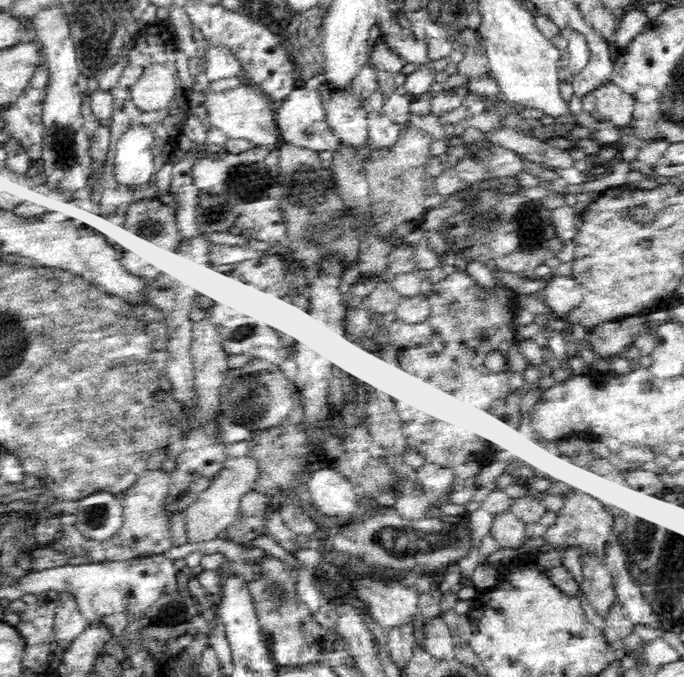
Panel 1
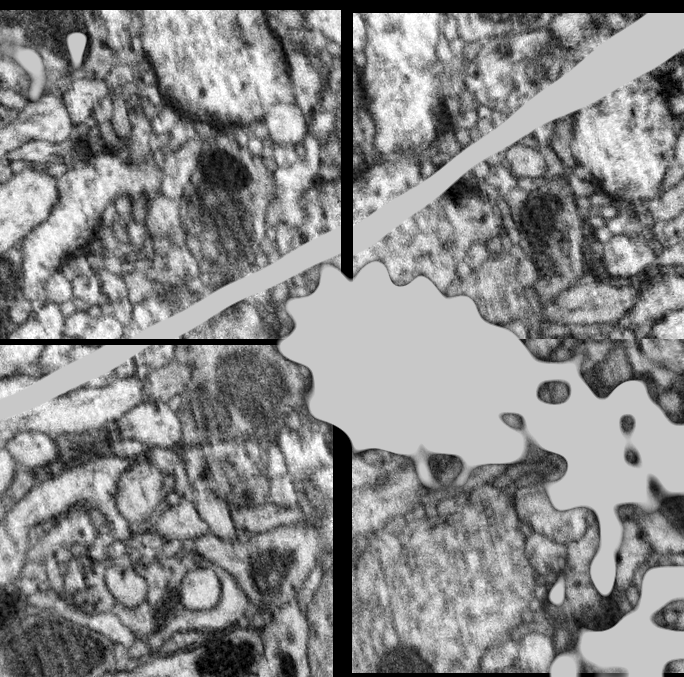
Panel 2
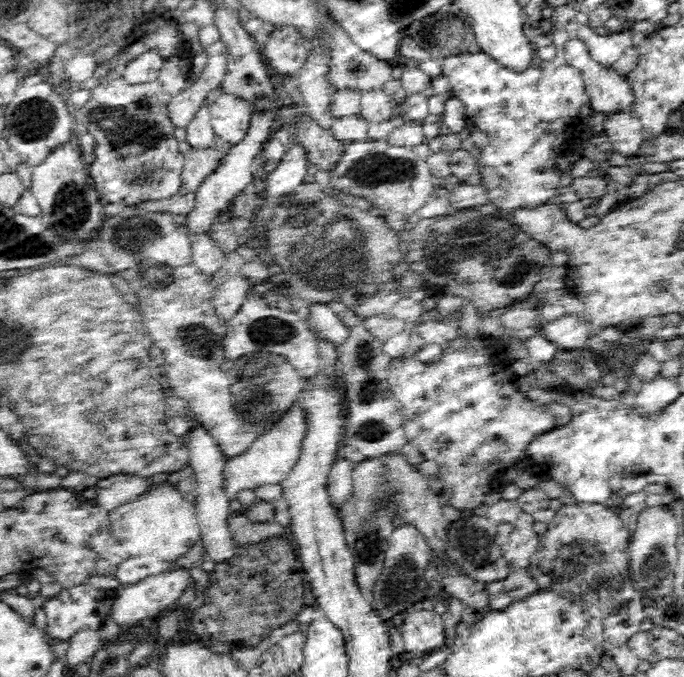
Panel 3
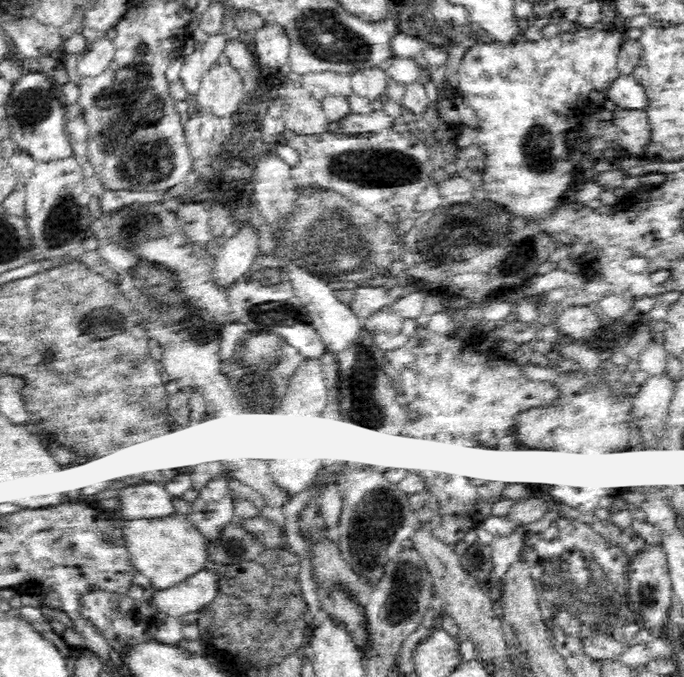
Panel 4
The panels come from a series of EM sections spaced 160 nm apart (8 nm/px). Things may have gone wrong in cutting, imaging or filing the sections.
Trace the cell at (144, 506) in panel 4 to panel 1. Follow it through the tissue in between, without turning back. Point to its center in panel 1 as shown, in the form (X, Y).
(99, 515)

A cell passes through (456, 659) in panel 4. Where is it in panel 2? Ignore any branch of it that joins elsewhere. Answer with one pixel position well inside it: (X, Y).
(626, 255)

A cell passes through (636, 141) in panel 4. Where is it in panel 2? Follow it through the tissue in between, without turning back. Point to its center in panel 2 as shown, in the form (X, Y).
(81, 97)

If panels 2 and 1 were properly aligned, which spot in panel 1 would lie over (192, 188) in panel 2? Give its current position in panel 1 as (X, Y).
(515, 206)

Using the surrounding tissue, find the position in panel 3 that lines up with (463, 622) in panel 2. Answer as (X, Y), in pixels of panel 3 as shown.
(50, 406)

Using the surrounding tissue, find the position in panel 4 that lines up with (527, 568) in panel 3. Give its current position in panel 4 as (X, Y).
(522, 580)

